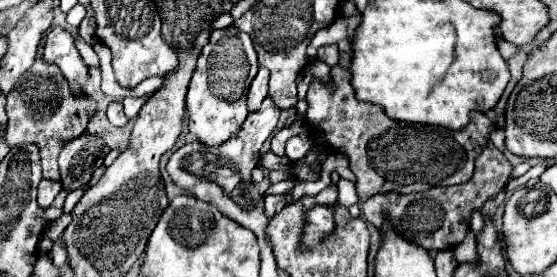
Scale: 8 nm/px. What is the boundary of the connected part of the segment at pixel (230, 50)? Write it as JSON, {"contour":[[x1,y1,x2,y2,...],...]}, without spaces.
{"contour":[[233,26,211,34,209,44,201,50,187,92,187,128,201,144,211,148,229,140,229,136,237,136,237,128,241,128,249,114,247,90,257,74,257,68,257,54,249,36]]}

